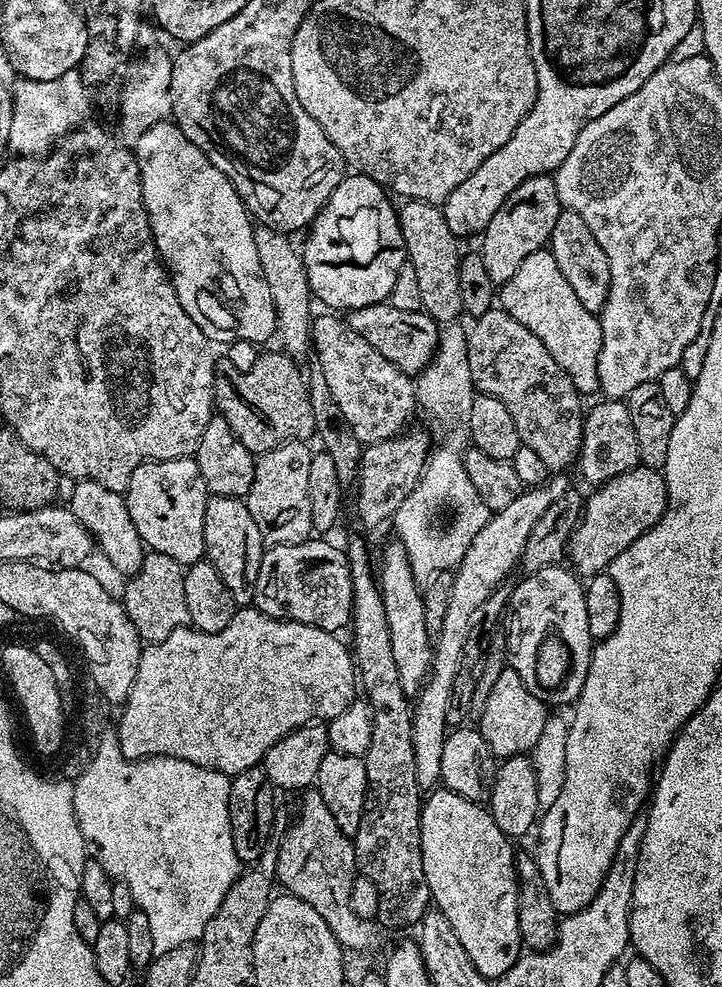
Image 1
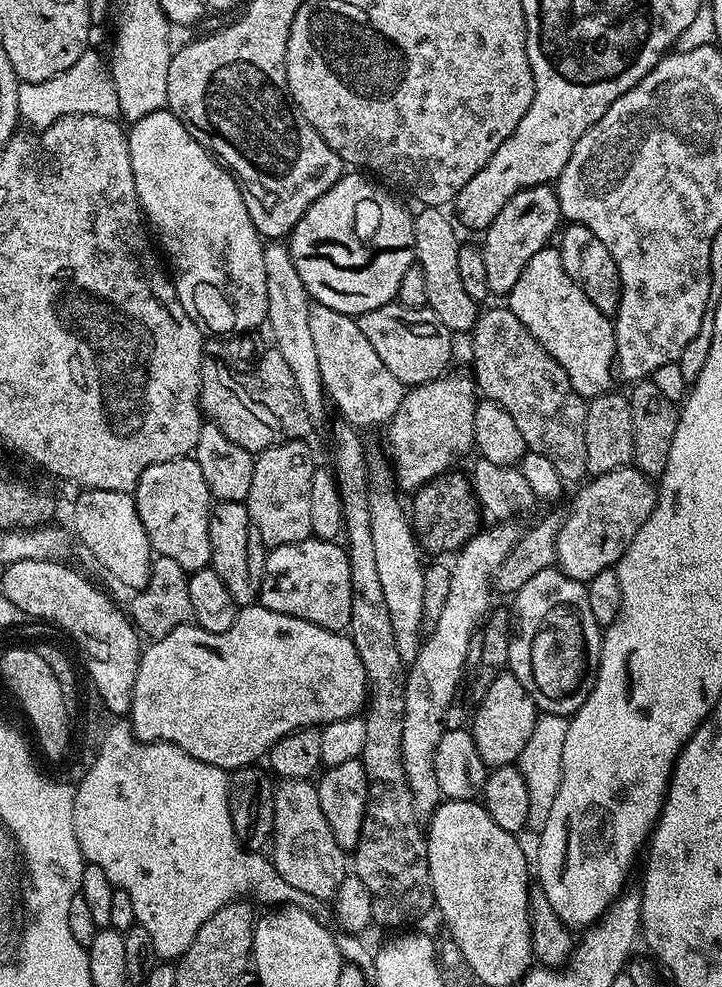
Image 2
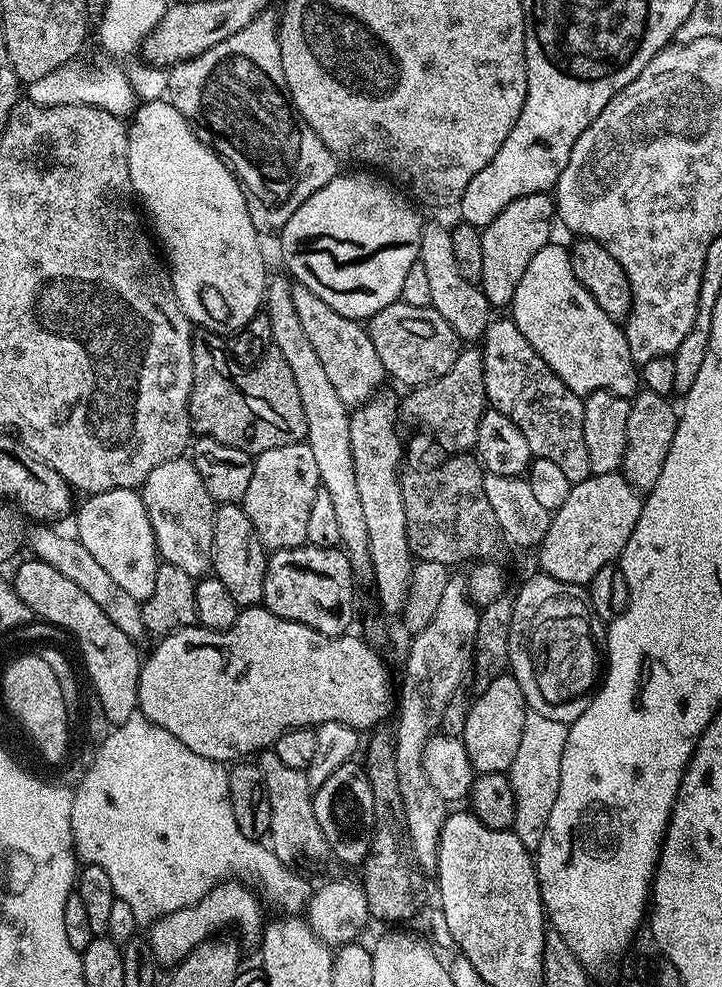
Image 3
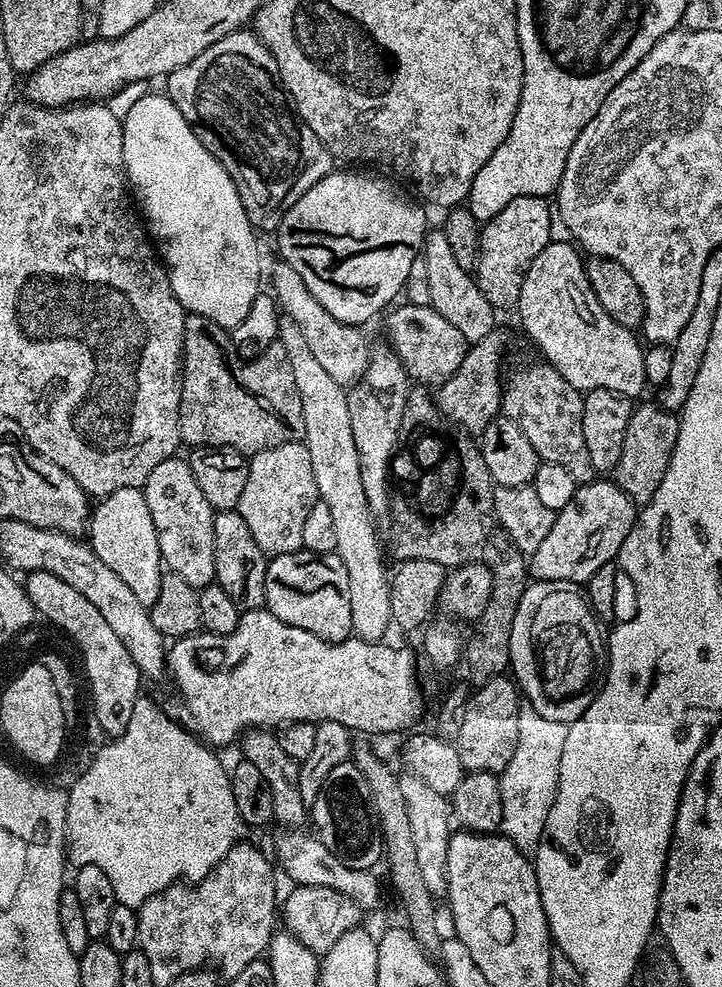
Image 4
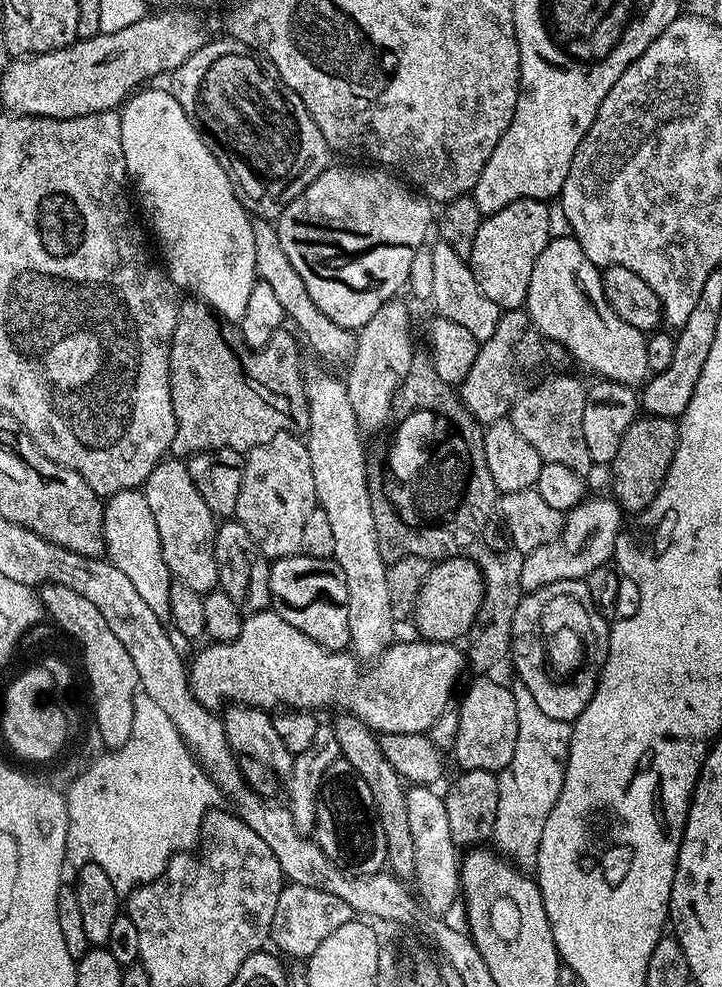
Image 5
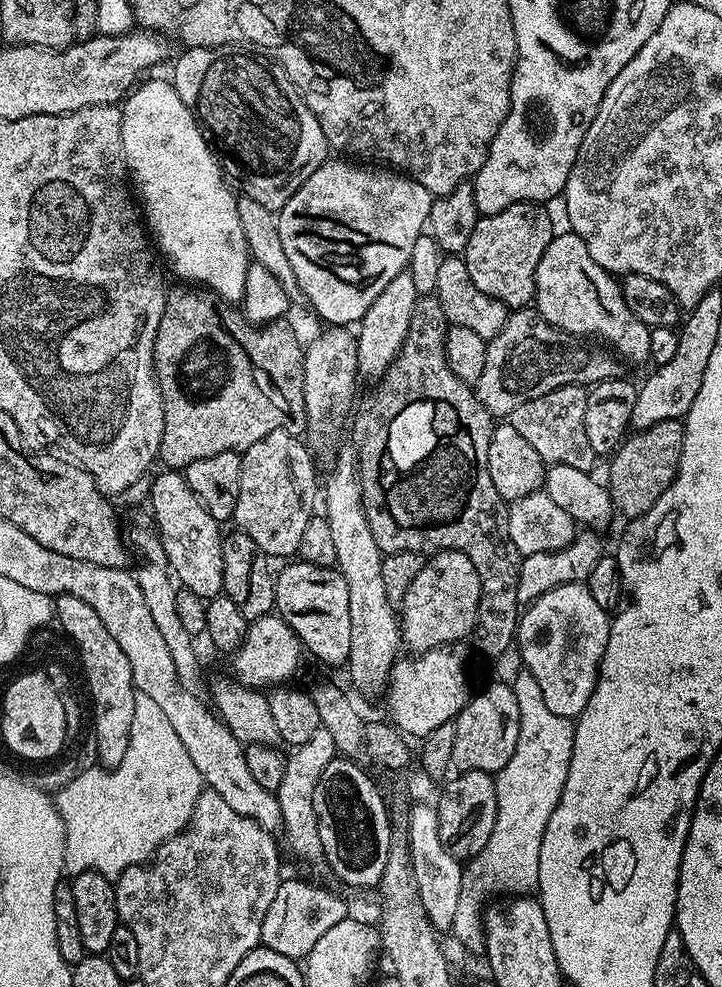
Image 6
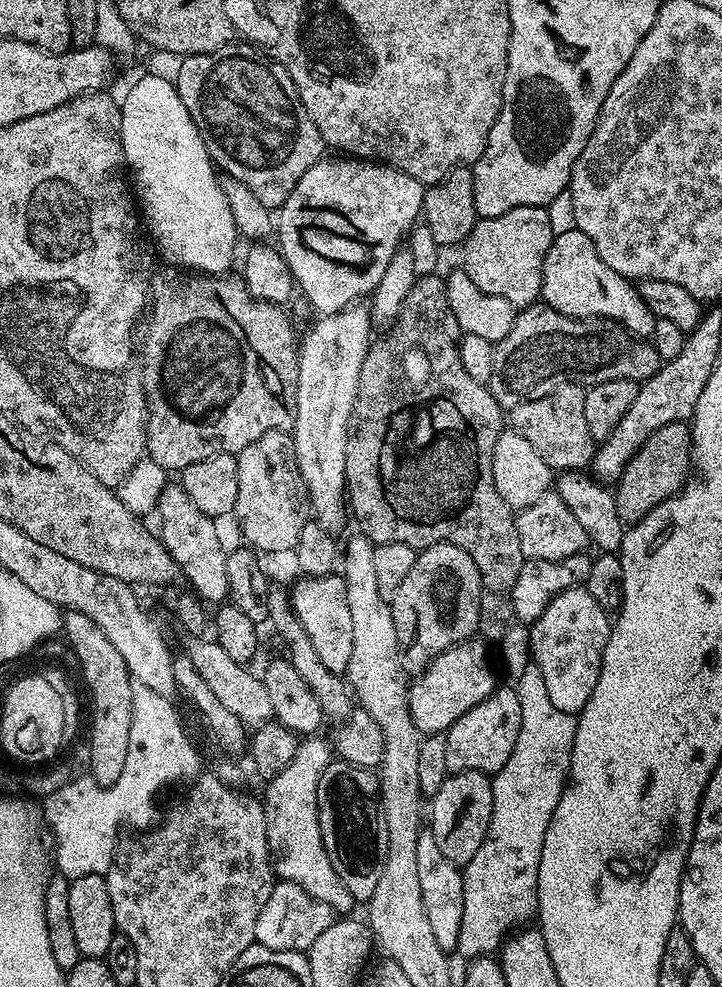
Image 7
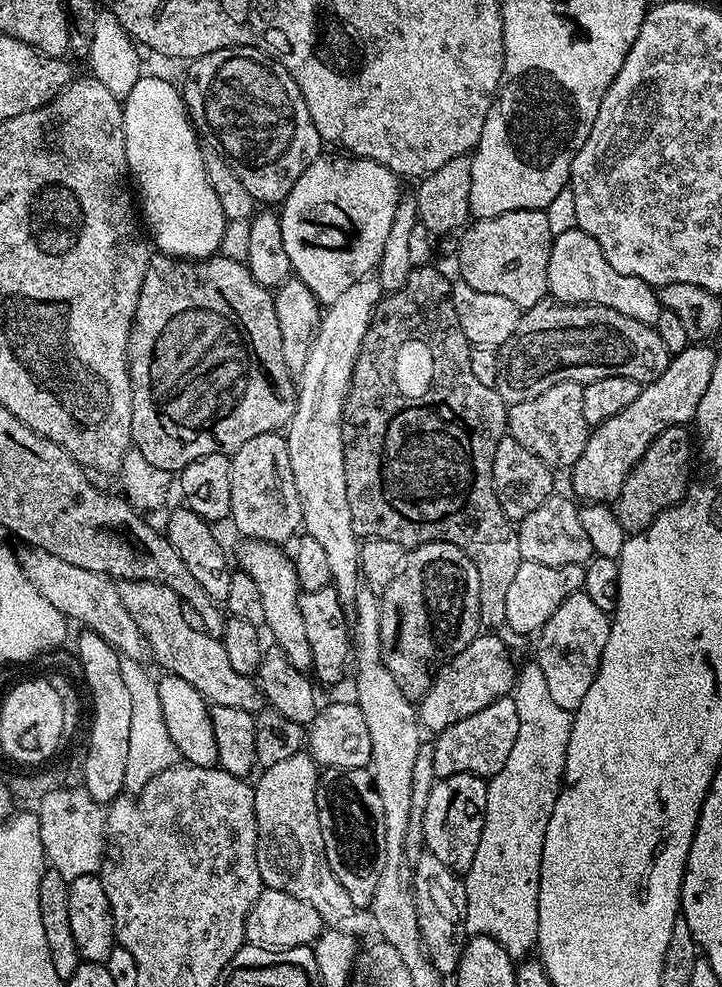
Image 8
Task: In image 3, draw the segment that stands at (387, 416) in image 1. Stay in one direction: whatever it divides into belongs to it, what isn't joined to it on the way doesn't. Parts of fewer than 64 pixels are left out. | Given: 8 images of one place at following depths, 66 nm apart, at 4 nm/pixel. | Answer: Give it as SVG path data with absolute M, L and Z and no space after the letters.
M293 283L292 293L294 310L302 321L302 330L306 330L306 338L310 338L310 346L314 346L338 398L342 398L349 409L359 408L381 391L380 383L386 380L378 350L374 350L374 342L370 342L367 327L361 321L338 314L338 310L330 310L330 306L326 306L326 302L322 302L322 298L318 298L318 294L306 286Z

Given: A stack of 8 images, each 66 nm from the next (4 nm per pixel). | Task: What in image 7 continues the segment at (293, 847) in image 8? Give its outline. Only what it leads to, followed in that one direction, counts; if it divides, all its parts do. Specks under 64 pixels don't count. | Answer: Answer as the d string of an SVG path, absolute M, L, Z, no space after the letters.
M313 734L301 739L294 758L290 758L286 767L267 781L268 789L262 795L262 803L268 853L272 859L273 873L280 880L300 884L306 894L318 898L318 902L326 902L333 913L348 914L354 907L354 901L350 890L346 890L346 882L342 882L334 866L330 866L318 822L318 778L322 778L322 770L326 770L326 766L334 759L331 743L322 737L323 735Z

